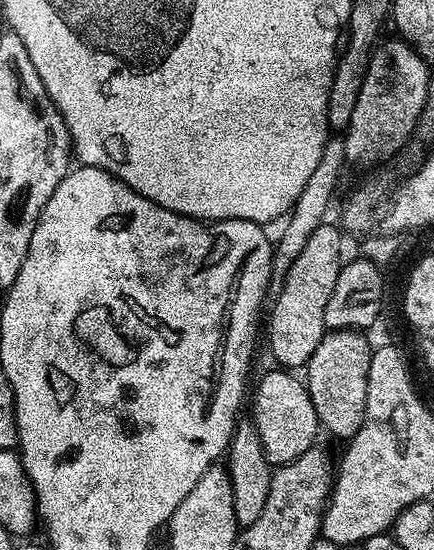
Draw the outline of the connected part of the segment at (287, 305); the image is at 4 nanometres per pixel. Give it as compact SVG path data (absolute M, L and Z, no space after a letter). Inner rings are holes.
M326 221L322 223L319 229L315 229L315 233L311 233L310 240L307 241L307 245L299 252L299 257L295 260L295 265L291 265L291 269L287 273L287 277L283 281L283 289L279 294L272 300L271 306L267 311L267 319L269 315L269 351L278 359L280 366L285 369L301 369L304 368L305 364L309 362L311 353L315 353L316 346L320 344L321 338L324 337L327 332L324 325L324 314L327 308L327 301L331 298L331 293L334 292L335 281L339 278L339 273L341 271L341 266L343 264L343 257L341 257L341 235L343 236L343 231L340 226L332 227L332 222Z

